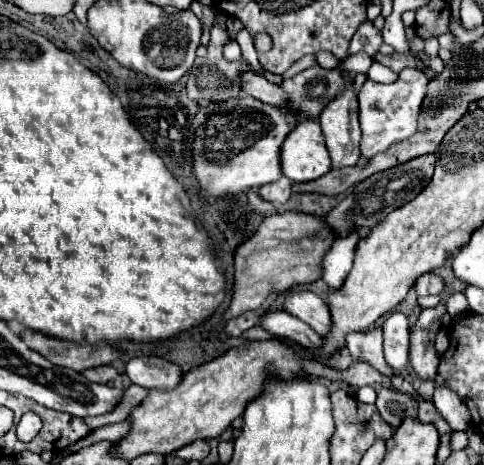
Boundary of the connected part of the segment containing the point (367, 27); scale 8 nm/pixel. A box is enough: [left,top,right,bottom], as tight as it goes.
[349,20,383,56]

